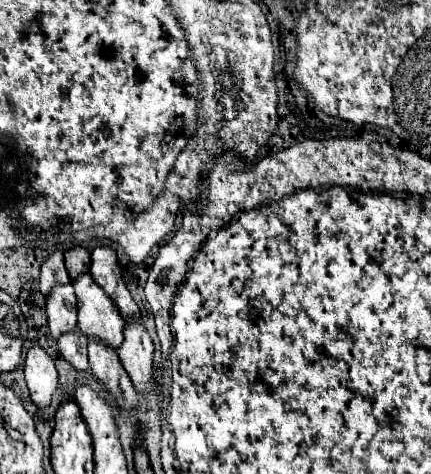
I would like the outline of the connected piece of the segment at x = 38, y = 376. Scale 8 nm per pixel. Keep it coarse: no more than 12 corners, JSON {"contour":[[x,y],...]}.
{"contour":[[36,345],[24,361],[32,403],[48,407],[58,387],[50,355]]}

